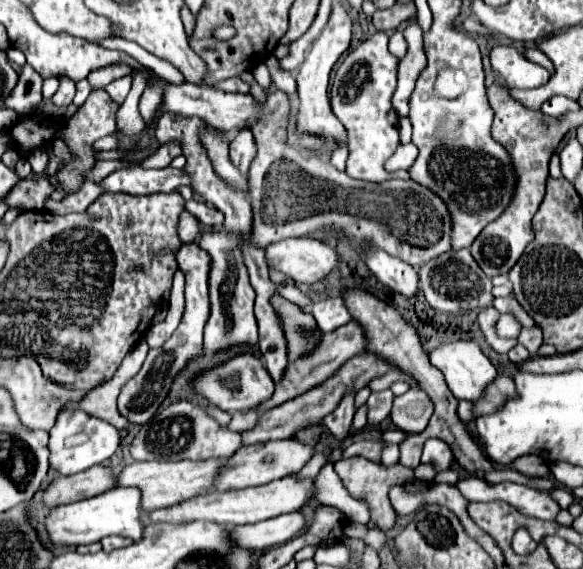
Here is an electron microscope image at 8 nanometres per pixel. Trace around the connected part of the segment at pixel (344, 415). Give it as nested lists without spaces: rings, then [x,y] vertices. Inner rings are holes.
[[[354,394],[344,396],[344,400],[338,404],[334,412],[330,412],[322,424],[332,432],[332,436],[342,442],[350,434],[350,424],[354,418]]]

